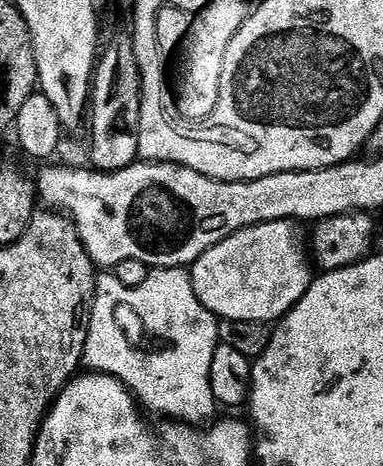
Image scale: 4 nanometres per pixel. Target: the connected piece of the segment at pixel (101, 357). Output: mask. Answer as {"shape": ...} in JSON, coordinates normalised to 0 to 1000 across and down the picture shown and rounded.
{"shape":[[[405,575],[379,609],[358,609],[358,618],[326,618],[298,586],[261,586],[248,599],[248,650],[232,721],[222,730],[217,785],[230,796],[316,815],[386,891],[418,888],[418,899],[480,910],[540,910],[564,895],[567,880],[556,835],[548,833],[548,790],[559,751],[574,738],[574,685],[525,652],[512,607],[488,586],[478,575]]]}

